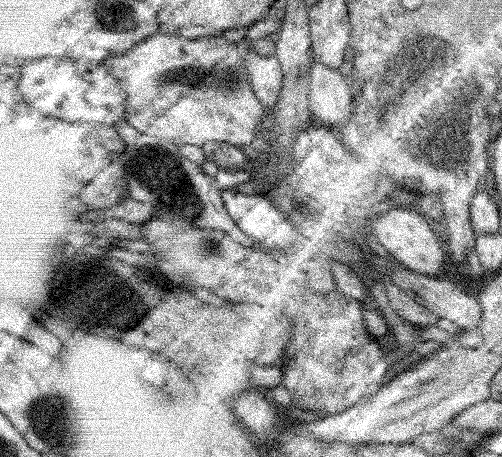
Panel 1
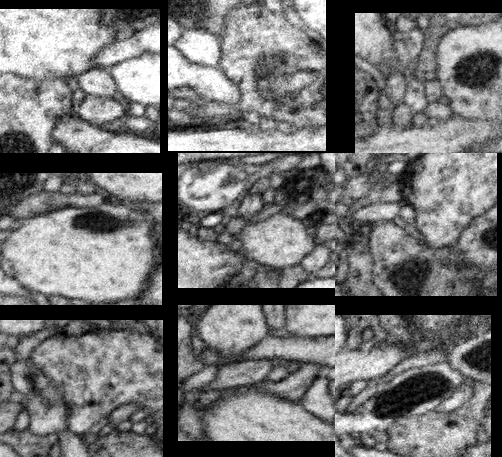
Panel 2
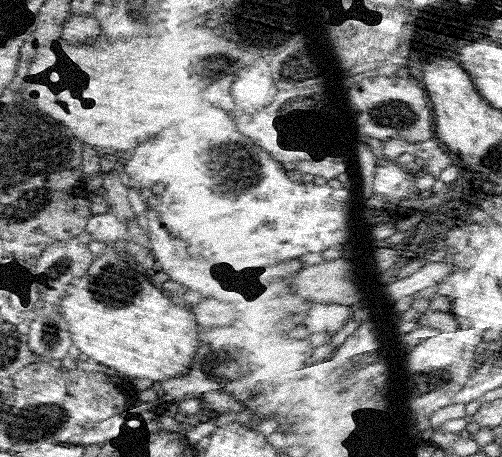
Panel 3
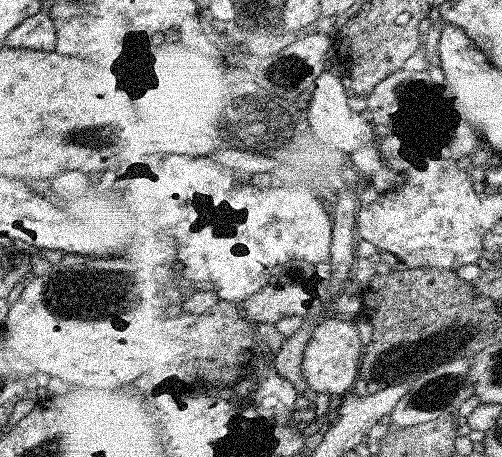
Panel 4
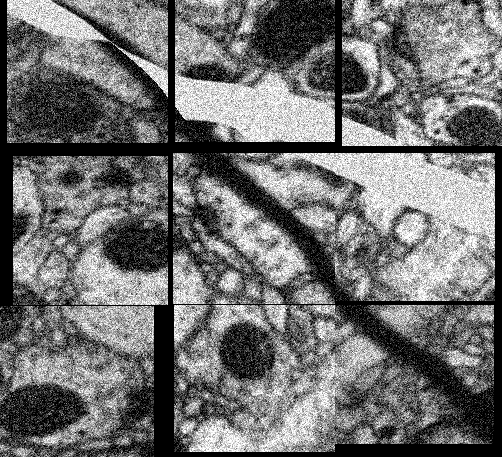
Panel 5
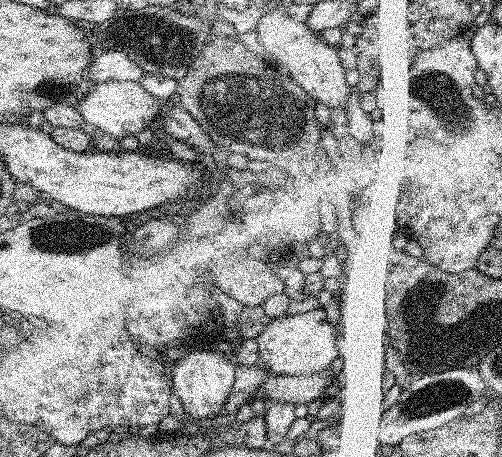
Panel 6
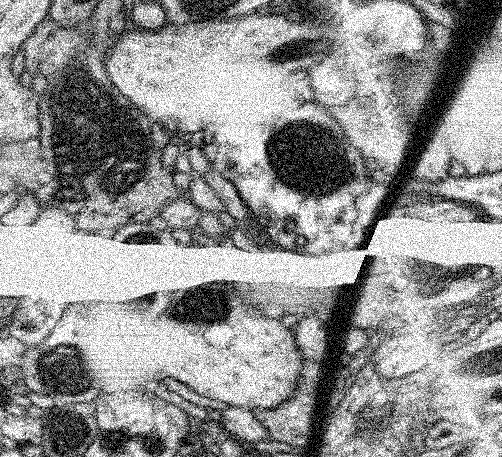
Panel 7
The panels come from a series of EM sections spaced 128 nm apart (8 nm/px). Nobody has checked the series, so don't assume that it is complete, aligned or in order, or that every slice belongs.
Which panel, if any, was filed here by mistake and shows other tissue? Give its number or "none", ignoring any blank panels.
1

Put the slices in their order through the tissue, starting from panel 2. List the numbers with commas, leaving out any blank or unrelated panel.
2, 6, 4, 5, 3, 7

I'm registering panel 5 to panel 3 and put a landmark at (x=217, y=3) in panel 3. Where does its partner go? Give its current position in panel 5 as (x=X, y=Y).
(x=239, y=14)

